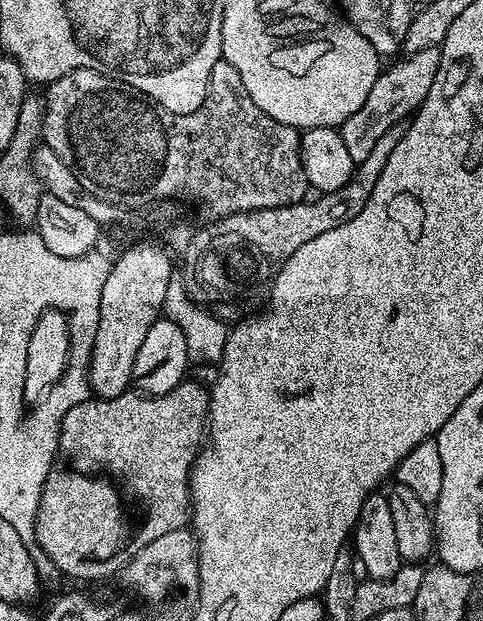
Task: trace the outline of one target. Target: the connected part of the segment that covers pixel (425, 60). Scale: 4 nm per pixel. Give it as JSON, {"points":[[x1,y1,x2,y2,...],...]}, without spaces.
{"points":[[428,46,414,54,398,57,396,59,398,62,394,66,386,65,382,69,381,75,375,80,375,88,371,88,367,100,363,100,363,108,359,108,359,112,355,112,355,116,351,116,339,128,343,144,347,144,347,153,351,155,351,160,355,164,371,156,371,148,375,148,383,132,404,123,406,119,416,114,427,92,431,92,431,84,435,84,435,72,439,72,440,59,440,49]]}

